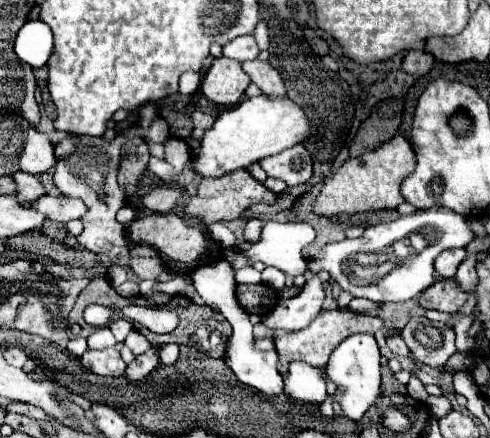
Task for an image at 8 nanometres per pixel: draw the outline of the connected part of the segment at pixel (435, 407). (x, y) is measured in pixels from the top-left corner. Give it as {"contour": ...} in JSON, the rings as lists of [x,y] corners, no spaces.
{"contour":[[[429,396],[427,406],[429,406],[433,418],[443,418],[443,414],[447,414],[447,410],[451,410],[451,402],[447,396]]]}

